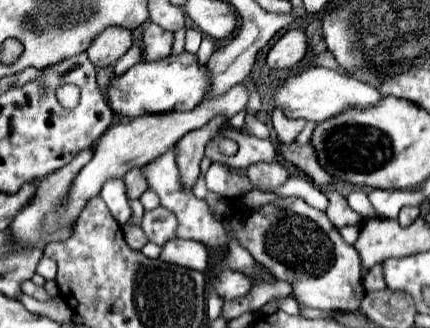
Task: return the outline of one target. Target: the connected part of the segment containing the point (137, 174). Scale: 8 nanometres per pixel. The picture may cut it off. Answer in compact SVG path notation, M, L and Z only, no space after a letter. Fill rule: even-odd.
M132 168L132 172L128 172L124 176L124 182L126 182L126 188L128 188L128 198L134 200L134 198L140 198L142 192L148 188L146 186L146 180L142 176L142 168Z

